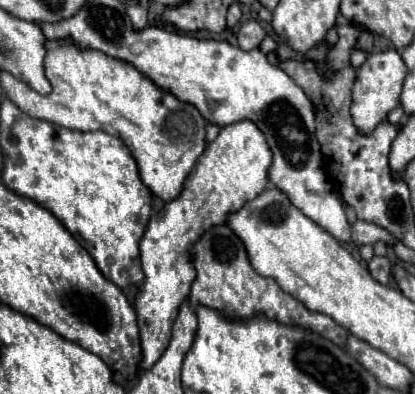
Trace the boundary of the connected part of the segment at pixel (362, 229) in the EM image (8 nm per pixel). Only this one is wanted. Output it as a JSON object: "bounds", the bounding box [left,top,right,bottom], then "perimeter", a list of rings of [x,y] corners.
{"bounds":[352,221,396,247],"perimeter":[[[356,221],[352,225],[352,241],[360,247],[360,245],[372,245],[376,241],[384,241],[388,245],[392,245],[396,239],[382,227],[376,227],[374,223],[366,223],[366,221]]]}

